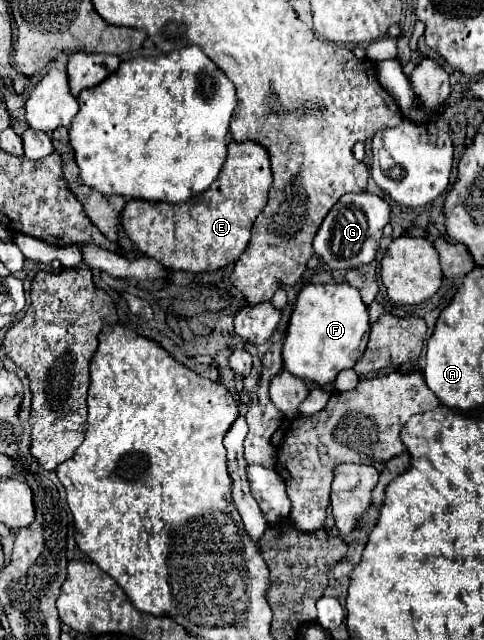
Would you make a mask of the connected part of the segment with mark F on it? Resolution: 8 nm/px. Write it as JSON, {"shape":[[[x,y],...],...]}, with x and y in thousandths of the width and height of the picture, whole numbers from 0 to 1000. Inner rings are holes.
{"shape":[[[715,441],[711,444],[632,444],[612,466],[612,475],[591,513],[591,528],[583,538],[587,575],[603,581],[603,588],[616,588],[620,594],[640,594],[640,597],[653,597],[657,603],[686,600],[698,581],[731,575],[731,569],[756,547],[760,522],[764,522],[760,484],[736,450],[727,450]]]}

